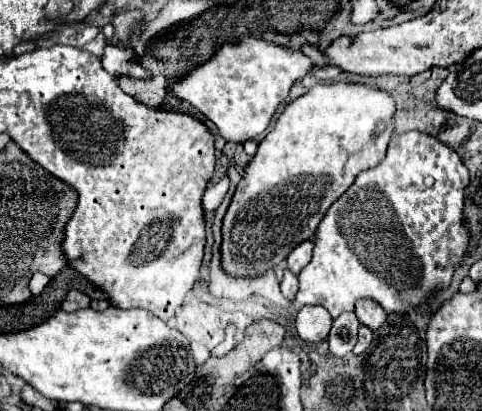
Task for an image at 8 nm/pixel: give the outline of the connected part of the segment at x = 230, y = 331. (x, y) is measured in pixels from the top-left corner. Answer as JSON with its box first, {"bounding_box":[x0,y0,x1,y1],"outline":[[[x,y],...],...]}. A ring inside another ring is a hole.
{"bounding_box":[212,324,236,357],"outline":[[[229,324],[226,328],[225,339],[224,341],[219,344],[218,347],[215,347],[212,351],[212,355],[216,357],[220,357],[226,355],[230,350],[232,350],[235,345],[236,341],[234,339],[236,327],[232,324]]]}

